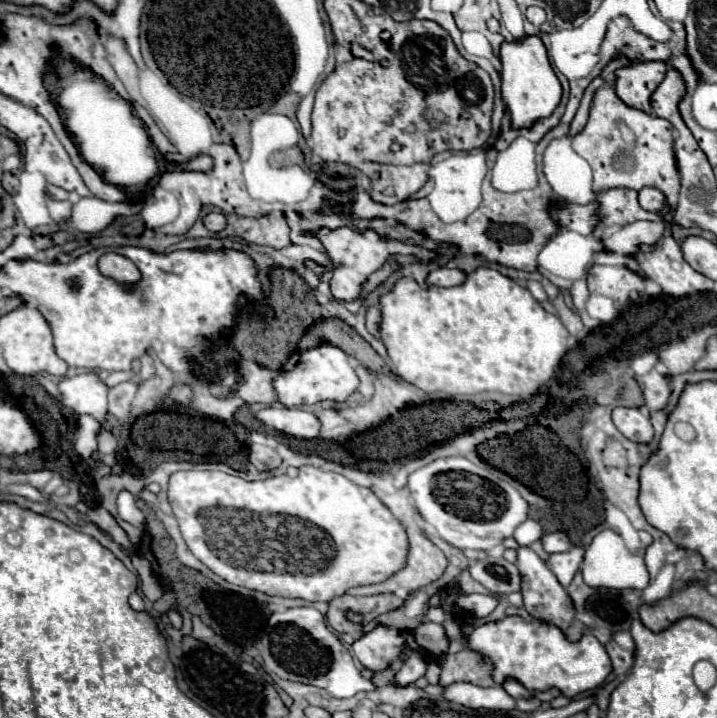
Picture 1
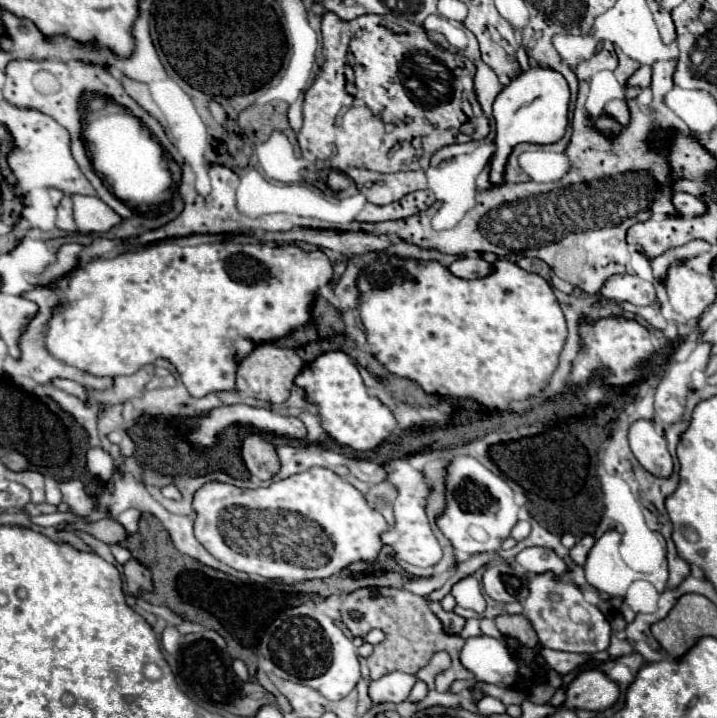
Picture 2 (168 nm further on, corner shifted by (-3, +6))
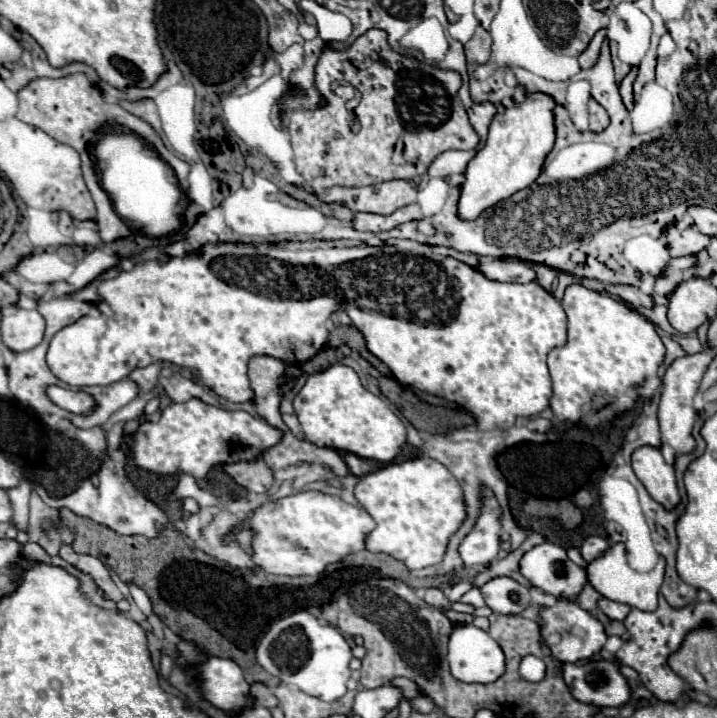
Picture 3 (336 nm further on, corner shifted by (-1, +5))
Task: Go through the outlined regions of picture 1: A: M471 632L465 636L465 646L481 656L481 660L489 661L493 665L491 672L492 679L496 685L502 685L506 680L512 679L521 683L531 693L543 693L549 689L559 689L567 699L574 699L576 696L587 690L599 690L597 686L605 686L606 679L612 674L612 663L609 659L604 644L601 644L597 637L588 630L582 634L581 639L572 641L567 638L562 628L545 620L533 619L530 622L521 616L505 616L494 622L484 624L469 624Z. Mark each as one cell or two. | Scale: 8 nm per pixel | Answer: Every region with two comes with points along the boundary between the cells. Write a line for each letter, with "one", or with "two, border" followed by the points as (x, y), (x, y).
A: one

